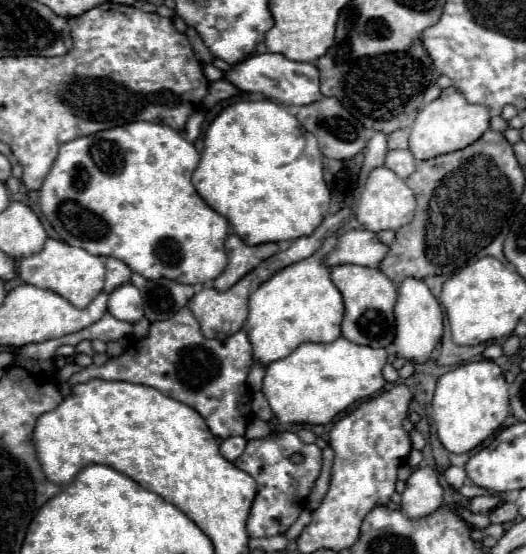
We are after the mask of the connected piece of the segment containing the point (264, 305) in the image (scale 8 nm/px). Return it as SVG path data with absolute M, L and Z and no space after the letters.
M328 237L318 253L278 271L250 295L250 313L244 331L256 363L266 367L272 361L284 359L302 343L332 343L342 335L342 295L330 279L330 269L322 265L322 257L334 245L336 237Z

